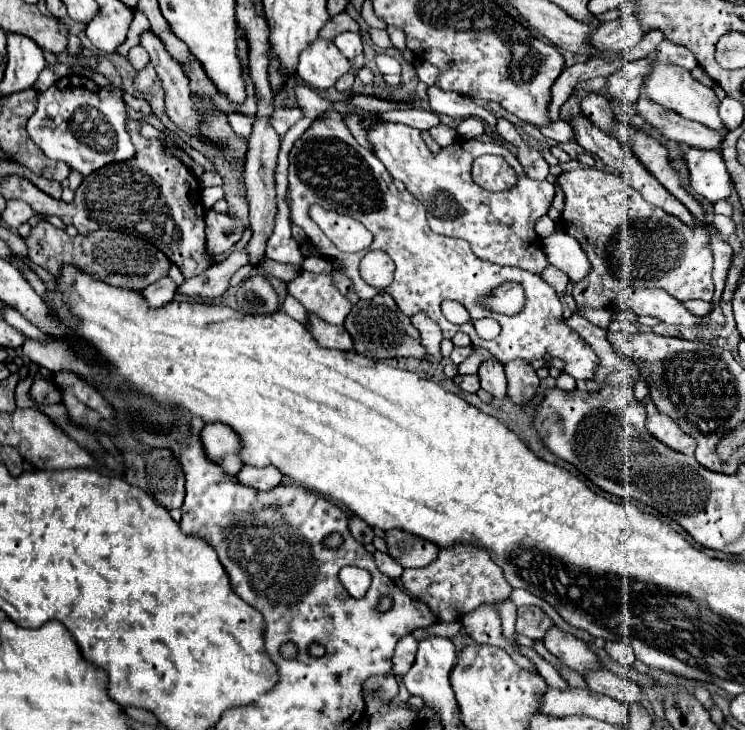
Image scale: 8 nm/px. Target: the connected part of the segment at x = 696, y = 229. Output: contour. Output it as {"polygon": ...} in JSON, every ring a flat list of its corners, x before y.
{"polygon":[[578,167,558,177,558,185,566,195,566,207,562,213,562,227,568,235,578,239,582,249,590,259,590,275,576,283,574,299,588,307,600,307,602,291,598,299,598,289,594,285,604,285,604,303,608,307,614,291,620,291,624,285,634,287,660,287,678,301,688,299,702,299,712,301,714,283,712,283,712,247,708,247,708,239,714,235,714,223,694,223,686,225,684,221,676,219,674,215,666,213,664,209,648,203,642,195,630,187,630,181,594,167]]}

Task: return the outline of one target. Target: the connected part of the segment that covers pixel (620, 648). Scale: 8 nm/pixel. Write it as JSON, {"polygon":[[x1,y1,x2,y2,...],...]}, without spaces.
{"polygon":[[606,641,606,647,604,649,620,665,630,667,634,663,634,651,632,651,632,647,628,643,622,643,622,641]]}

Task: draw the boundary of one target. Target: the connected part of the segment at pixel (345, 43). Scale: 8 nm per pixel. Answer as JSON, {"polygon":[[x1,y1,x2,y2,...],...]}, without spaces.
{"polygon":[[340,33,334,39,334,45,342,51,342,55,346,55,350,61,358,55,362,55,362,37,360,33]]}

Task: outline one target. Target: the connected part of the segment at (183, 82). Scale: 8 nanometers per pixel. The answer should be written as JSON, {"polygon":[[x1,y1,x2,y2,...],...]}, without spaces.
{"polygon":[[144,31,140,35,140,45,148,51,150,63,154,65,154,69,162,81,162,87,166,91,166,109,168,109,170,119,186,133,198,135,200,133,200,127,198,127,200,115,192,107,188,79,182,73,180,65,166,53,164,45,160,43,160,39,156,35,152,35,152,31]]}

